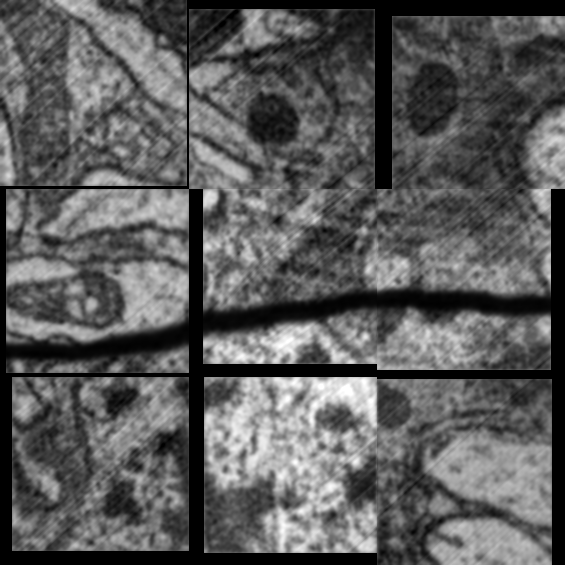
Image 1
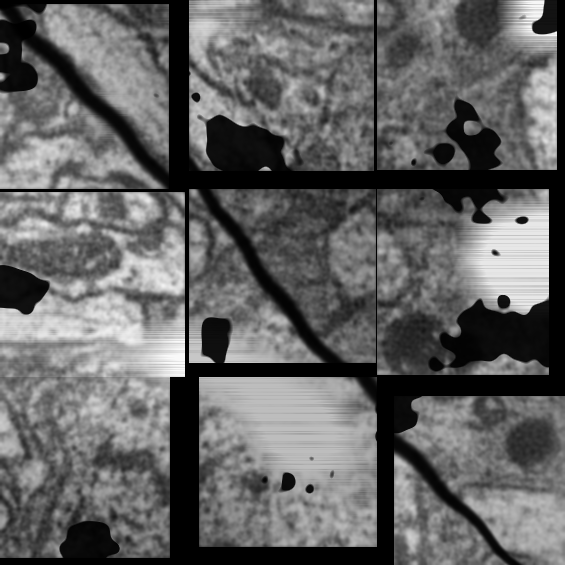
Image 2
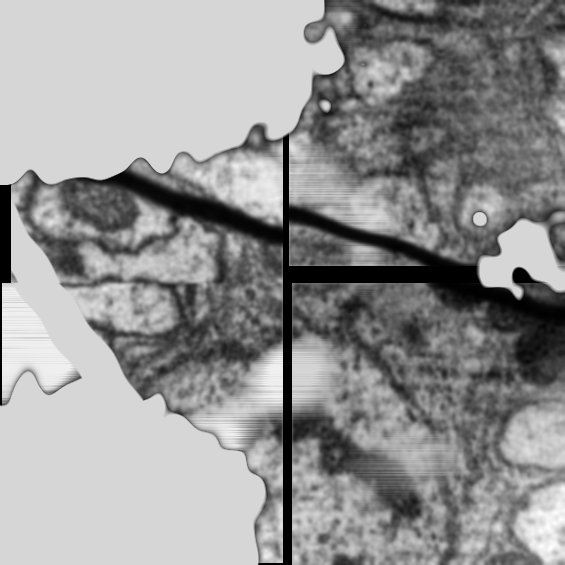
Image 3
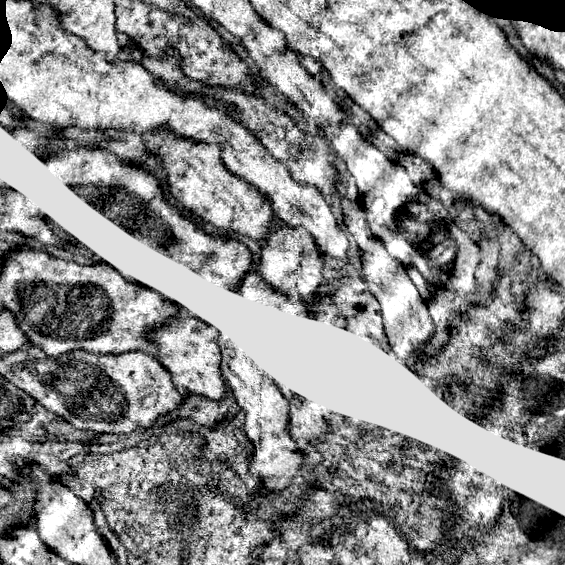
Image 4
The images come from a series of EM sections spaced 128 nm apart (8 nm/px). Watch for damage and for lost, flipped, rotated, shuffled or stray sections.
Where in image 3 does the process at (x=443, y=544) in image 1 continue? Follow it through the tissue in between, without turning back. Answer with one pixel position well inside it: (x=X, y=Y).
(x=560, y=522)

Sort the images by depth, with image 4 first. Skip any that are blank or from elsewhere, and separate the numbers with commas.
4, 3, 2, 1

